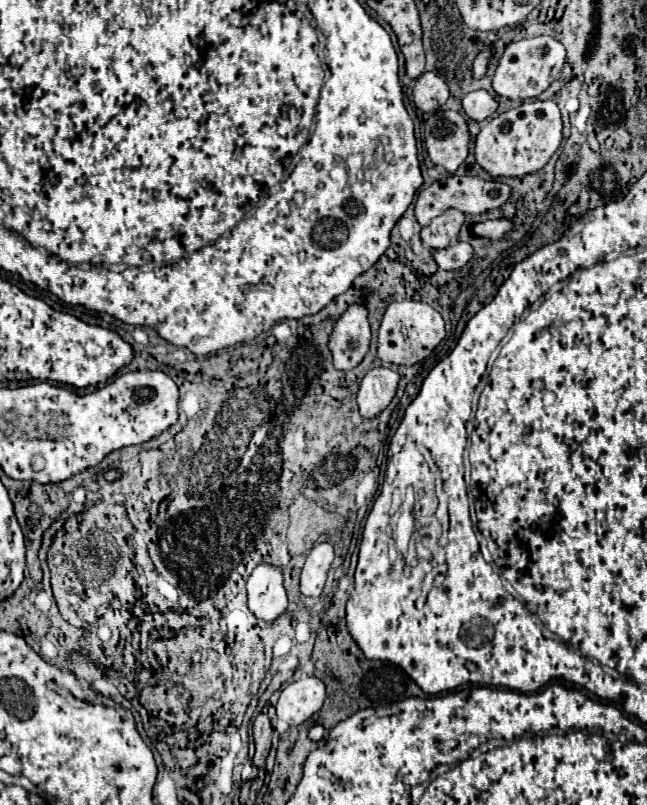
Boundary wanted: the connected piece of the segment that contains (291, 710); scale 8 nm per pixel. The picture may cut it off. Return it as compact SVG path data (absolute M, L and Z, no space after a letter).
M304 676L280 692L276 714L290 726L304 724L324 702L324 682L316 676Z

